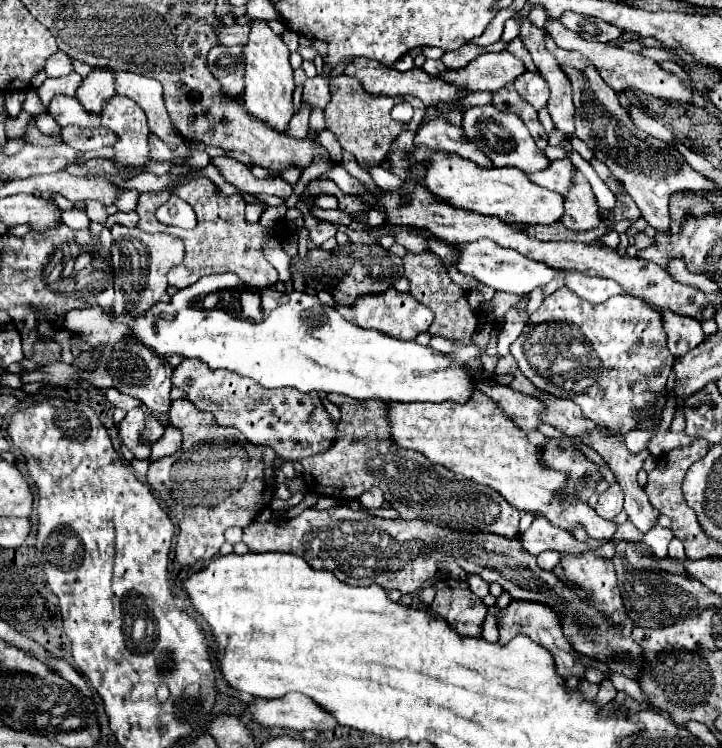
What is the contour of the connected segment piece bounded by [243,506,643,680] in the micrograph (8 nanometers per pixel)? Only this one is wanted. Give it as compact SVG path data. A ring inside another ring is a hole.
M333 506L329 510L317 510L317 508L305 508L297 518L289 520L283 526L275 526L271 522L253 522L247 528L243 528L243 542L249 546L251 552L289 552L297 554L307 564L315 570L329 570L339 576L341 582L345 584L355 584L355 586L369 586L369 584L379 584L381 588L389 590L399 590L401 594L417 594L425 582L429 582L435 572L447 564L447 562L457 562L467 574L479 574L485 582L497 582L503 586L505 592L509 592L511 598L517 600L533 600L549 606L551 610L557 612L563 628L563 636L571 644L575 652L581 656L587 656L591 660L597 660L609 668L609 674L623 674L631 680L641 678L643 670L643 650L641 646L631 638L623 636L621 628L603 612L593 608L585 596L579 596L577 586L569 586L561 582L553 572L543 570L537 566L535 556L531 556L521 540L497 536L497 534L485 534L485 532L461 532L453 528L443 528L435 526L423 520L403 520L403 518L377 518L377 516L367 516L365 512L353 510L349 506Z

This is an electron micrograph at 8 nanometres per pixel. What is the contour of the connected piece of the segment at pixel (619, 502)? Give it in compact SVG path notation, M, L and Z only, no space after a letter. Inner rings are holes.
M617 482L611 484L603 494L599 494L599 502L595 510L605 520L613 520L623 510L623 490Z

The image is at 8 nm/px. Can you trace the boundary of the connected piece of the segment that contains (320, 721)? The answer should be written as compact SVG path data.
M297 692L277 700L257 698L257 702L249 704L247 708L253 720L263 726L281 726L297 732L303 732L303 730L327 732L339 726L339 722L333 718L331 712L323 710L313 700Z

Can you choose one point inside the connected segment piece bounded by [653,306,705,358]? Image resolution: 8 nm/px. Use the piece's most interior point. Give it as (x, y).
(683, 333)

